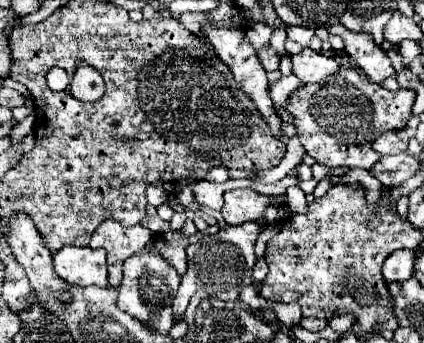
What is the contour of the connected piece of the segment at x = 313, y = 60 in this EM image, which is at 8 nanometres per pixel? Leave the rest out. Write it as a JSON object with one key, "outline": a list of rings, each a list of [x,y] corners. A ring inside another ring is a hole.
{"outline":[[[304,48],[300,54],[292,56],[292,72],[304,82],[320,82],[326,76],[340,72],[340,64],[326,54]]]}

